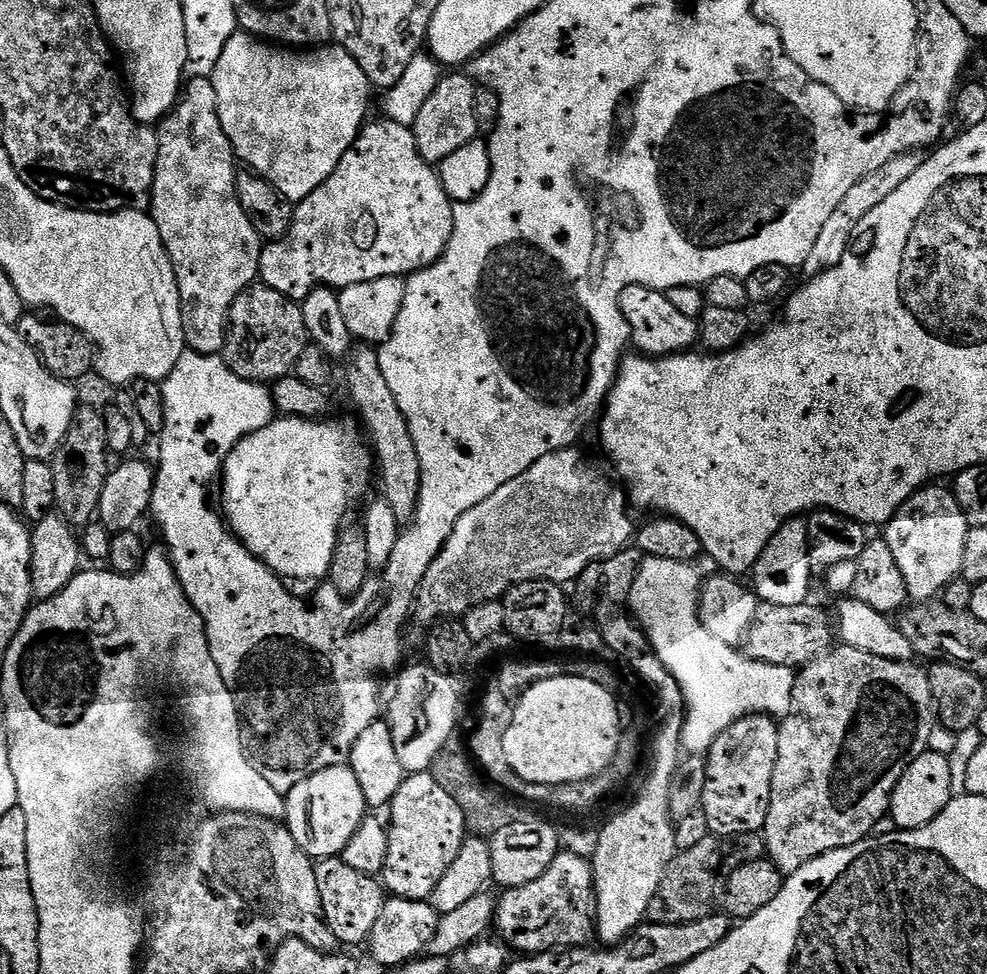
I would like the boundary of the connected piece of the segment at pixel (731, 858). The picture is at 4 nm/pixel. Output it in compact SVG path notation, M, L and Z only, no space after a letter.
M761 833L738 834L737 836L714 836L709 834L698 842L698 846L690 846L685 852L677 851L670 866L666 866L666 874L662 874L662 882L658 886L658 894L648 907L646 917L650 924L685 924L698 922L698 918L717 915L724 903L726 882L738 866L746 862L763 860L766 856L764 838Z

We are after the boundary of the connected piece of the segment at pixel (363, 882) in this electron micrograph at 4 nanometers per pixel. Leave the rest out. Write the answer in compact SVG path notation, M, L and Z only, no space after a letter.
M338 858L315 861L316 878L318 880L318 898L322 898L324 921L330 926L334 938L341 945L363 945L368 939L374 922L382 910L386 892L378 883L377 877L358 874L351 866L346 866Z

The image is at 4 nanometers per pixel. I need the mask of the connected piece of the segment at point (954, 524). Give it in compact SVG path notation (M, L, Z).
M925 486L906 501L882 532L890 546L898 568L906 578L908 599L912 602L932 602L962 570L962 554L966 554L966 538L970 527L962 506L958 506L955 491L940 486Z

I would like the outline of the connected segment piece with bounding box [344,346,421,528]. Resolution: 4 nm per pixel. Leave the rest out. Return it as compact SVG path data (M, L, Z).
M353 347L346 357L346 363L344 380L348 383L348 396L368 431L370 444L372 439L372 452L379 475L380 472L382 474L382 497L391 507L399 527L407 527L415 519L421 492L421 463L418 462L417 447L412 444L408 422L404 419L402 410L398 410L398 402L394 402L394 393L382 374L380 354L375 347Z

